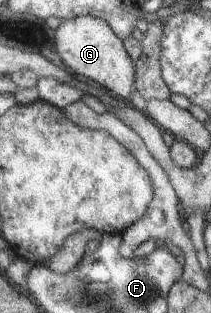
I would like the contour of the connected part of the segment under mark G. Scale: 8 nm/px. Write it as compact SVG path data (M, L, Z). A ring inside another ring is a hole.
M76 16L63 20L55 31L54 47L64 68L70 69L72 74L98 83L120 99L130 99L134 89L134 65L122 45L122 39L114 33L109 22L94 16Z

